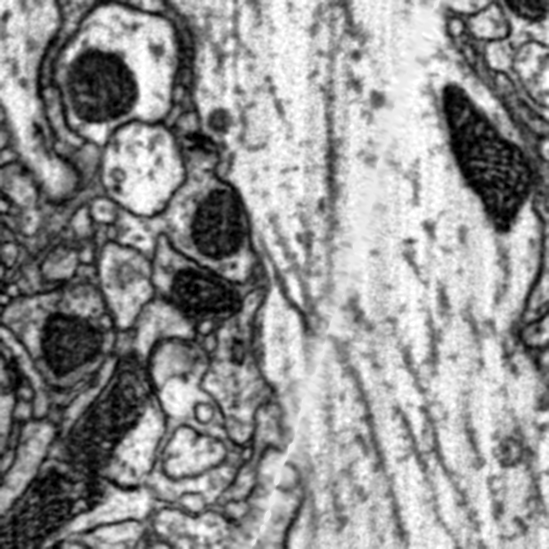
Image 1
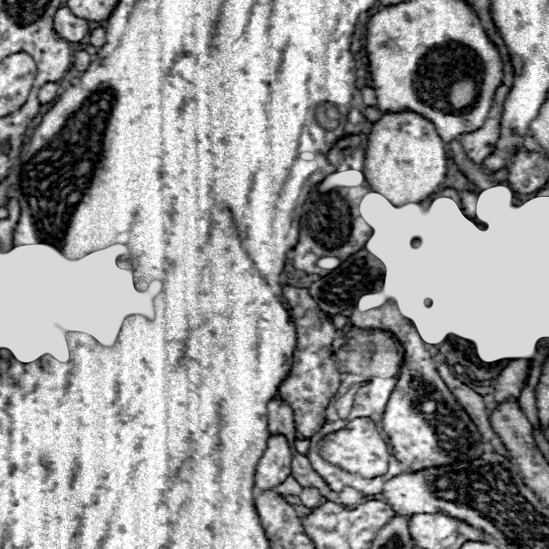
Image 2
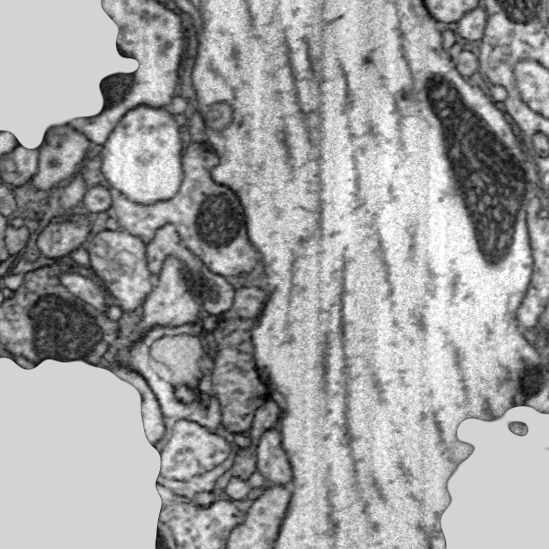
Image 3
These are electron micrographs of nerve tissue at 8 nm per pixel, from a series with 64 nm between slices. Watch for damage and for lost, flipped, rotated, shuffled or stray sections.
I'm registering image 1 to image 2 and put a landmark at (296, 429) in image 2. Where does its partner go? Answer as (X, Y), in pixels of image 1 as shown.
(249, 435)

